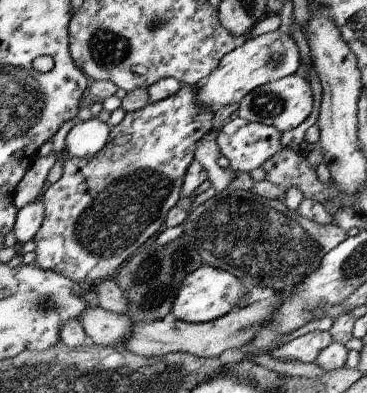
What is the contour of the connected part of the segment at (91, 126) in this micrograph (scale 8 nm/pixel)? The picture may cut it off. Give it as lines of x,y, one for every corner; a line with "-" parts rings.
97,118
80,121
67,133
63,157
91,159
109,143
109,135
111,135
109,126

